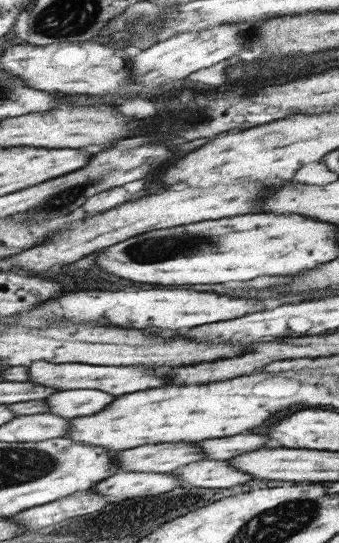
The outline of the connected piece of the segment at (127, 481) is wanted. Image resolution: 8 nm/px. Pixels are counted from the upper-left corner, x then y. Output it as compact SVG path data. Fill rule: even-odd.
M118 471L99 482L91 490L105 496L107 502L117 503L138 496L156 496L184 485L171 472L126 472Z

